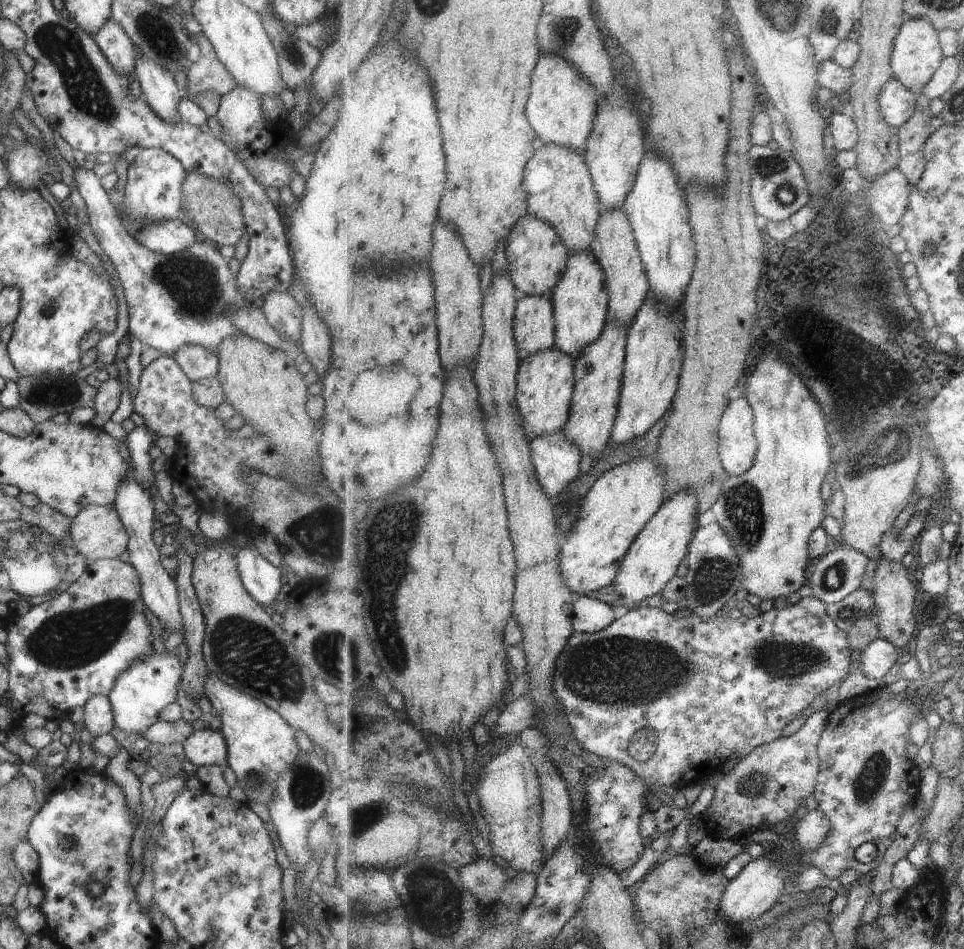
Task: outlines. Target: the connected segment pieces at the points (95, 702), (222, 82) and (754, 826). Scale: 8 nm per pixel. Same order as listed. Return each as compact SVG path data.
M93 694L83 704L82 722L85 729L98 737L113 728L112 709L107 696Z
M202 33L197 38L197 46L199 46L199 58L186 66L187 89L182 92L182 96L191 100L203 91L211 91L221 96L236 88L233 78L229 76L225 66L217 60L209 40Z
M823 710L815 711L794 734L755 748L752 754L743 757L721 784L717 784L715 800L707 812L709 830L749 836L749 830L772 830L779 822L789 825L799 806L814 796L821 765L817 744L829 715Z

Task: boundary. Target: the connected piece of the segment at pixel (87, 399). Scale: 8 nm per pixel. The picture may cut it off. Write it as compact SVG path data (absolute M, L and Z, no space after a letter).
M51 371L30 376L19 377L16 380L17 391L19 392L19 405L23 412L35 423L44 422L57 414L68 414L77 408L94 406L96 389L86 383L85 378L61 376L52 374Z

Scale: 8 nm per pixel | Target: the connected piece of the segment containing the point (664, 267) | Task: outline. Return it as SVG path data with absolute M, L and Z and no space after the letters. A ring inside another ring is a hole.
M645 156L637 174L635 188L631 190L622 211L629 218L644 268L655 296L683 298L685 288L691 283L697 263L698 243L692 225L689 226L689 206L683 198L683 188L677 186L677 174L671 164L659 156Z

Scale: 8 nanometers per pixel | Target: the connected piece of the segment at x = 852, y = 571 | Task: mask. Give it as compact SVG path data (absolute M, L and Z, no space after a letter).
M834 545L831 552L815 561L807 585L812 595L827 604L835 604L859 590L867 574L869 558L852 547Z

